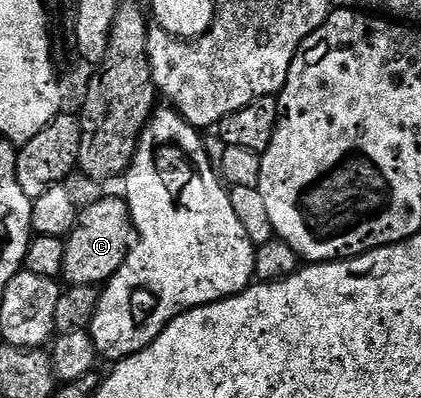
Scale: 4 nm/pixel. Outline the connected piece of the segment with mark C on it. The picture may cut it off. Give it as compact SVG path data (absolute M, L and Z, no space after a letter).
M123 197L100 198L98 204L79 211L76 226L65 241L63 281L68 286L96 286L107 282L122 268L133 241L132 213L128 211L127 201Z

